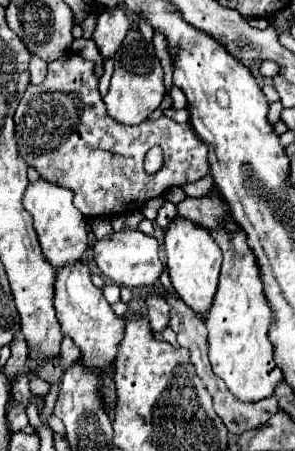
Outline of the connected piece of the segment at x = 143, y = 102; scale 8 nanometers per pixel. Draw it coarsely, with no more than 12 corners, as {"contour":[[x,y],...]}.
{"contour":[[137,31],[115,53],[107,115],[139,125],[161,105],[163,69]]}

